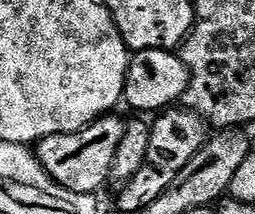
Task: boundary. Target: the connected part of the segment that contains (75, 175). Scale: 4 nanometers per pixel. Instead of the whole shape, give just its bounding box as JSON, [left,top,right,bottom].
[35,114,126,196]

